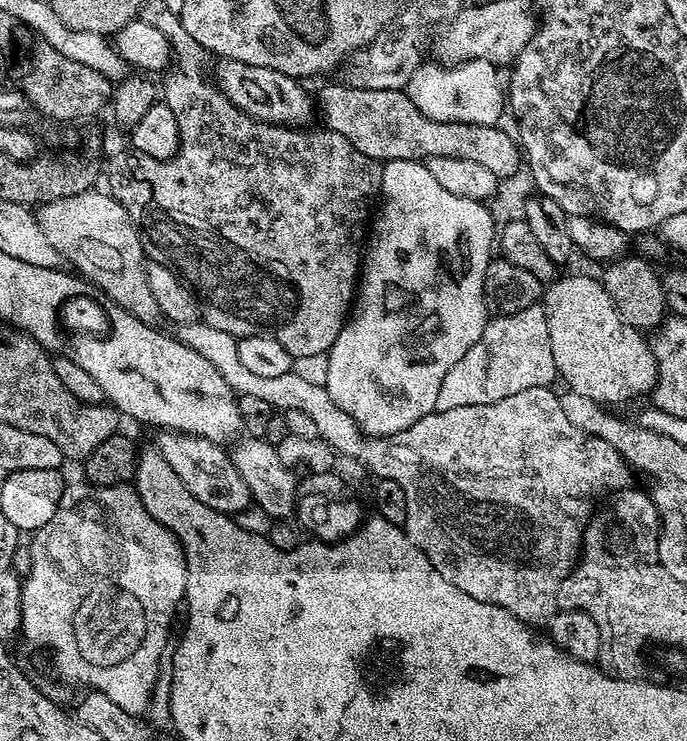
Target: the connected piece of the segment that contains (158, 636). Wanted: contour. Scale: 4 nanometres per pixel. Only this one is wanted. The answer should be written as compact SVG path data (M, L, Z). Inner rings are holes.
M79 482L80 484L69 483L65 487L60 508L31 537L32 540L32 569L22 580L20 590L20 601L22 602L22 622L20 630L23 639L28 639L36 648L49 648L52 651L52 660L56 663L56 668L72 684L85 684L85 689L94 692L104 692L114 706L122 706L132 716L143 717L144 711L148 708L148 703L152 700L152 691L156 688L156 683L160 680L160 663L165 663L168 648L168 635L172 632L172 619L176 616L176 607L183 605L186 600L186 578L188 577L188 563L184 557L184 547L180 545L169 528L162 526L142 506L136 489L132 486L121 486L118 488L103 488L97 484Z

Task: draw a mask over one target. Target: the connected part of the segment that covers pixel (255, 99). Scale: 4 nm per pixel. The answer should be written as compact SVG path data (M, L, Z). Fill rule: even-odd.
M221 59L214 68L214 79L220 89L239 109L256 120L268 124L279 124L285 127L305 127L316 110L305 88L295 77L282 74L281 71L269 70L266 67L246 66L237 60Z

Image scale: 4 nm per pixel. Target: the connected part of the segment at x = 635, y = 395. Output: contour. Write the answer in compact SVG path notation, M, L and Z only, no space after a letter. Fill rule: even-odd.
M563 276L551 281L542 297L546 322L550 326L550 351L554 353L559 379L564 379L571 391L586 394L586 398L594 398L594 402L605 406L647 397L656 385L656 359L651 343L643 340L640 337L643 335L620 317L610 294L597 277L595 280L592 276Z

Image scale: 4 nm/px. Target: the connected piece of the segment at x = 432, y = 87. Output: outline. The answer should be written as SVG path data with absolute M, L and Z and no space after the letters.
M468 60L465 64L451 66L445 66L439 62L425 62L418 70L414 70L414 78L410 78L406 91L408 97L418 106L418 110L426 114L426 118L434 118L442 122L496 124L499 116L506 112L506 92L496 72L499 72L497 65L488 60Z

